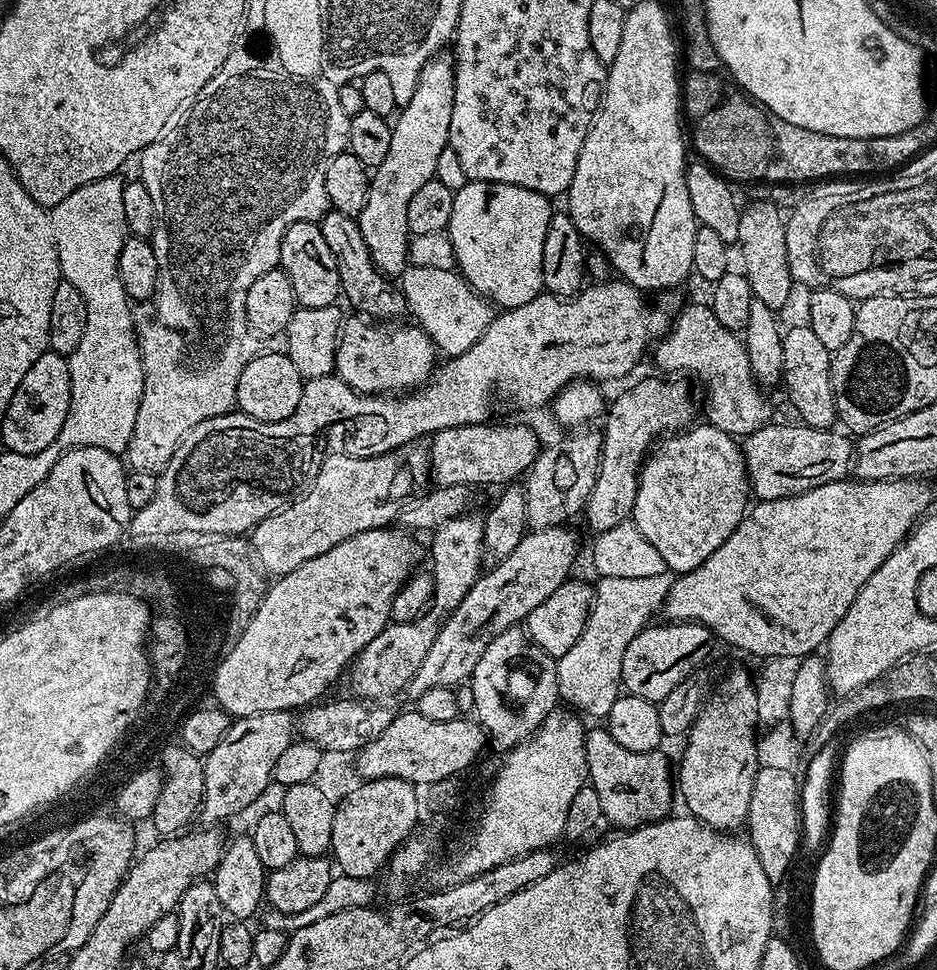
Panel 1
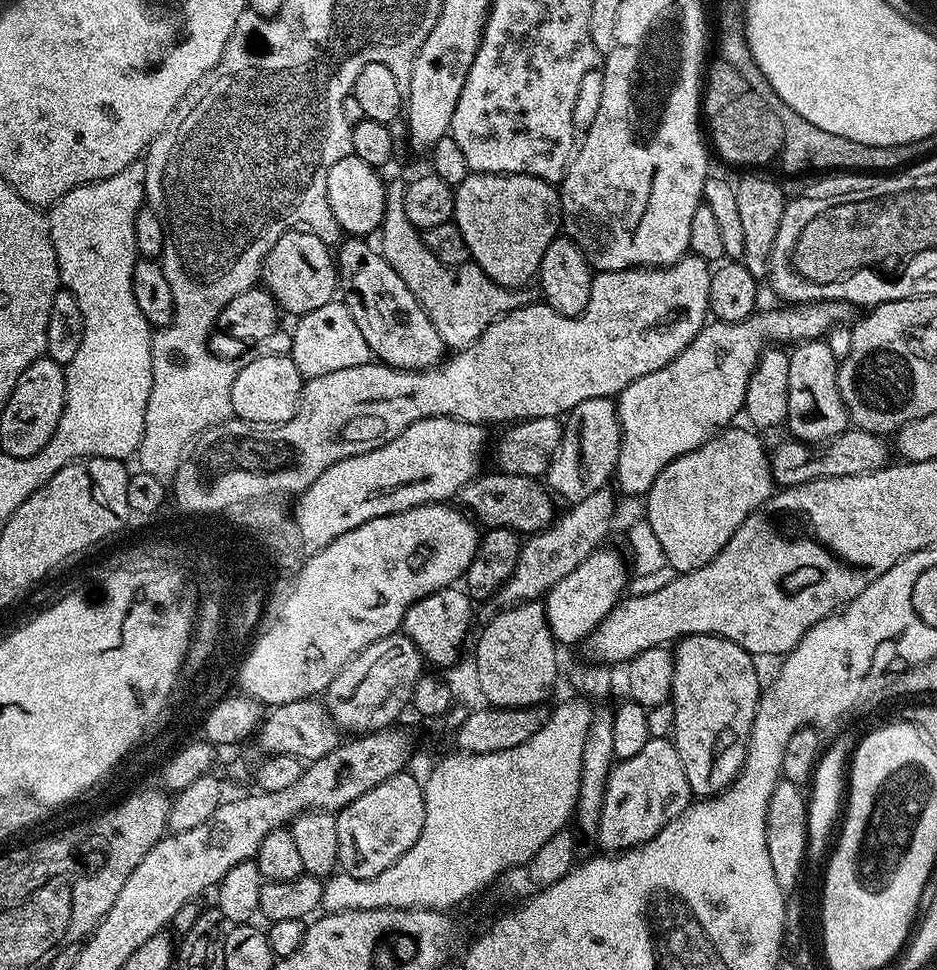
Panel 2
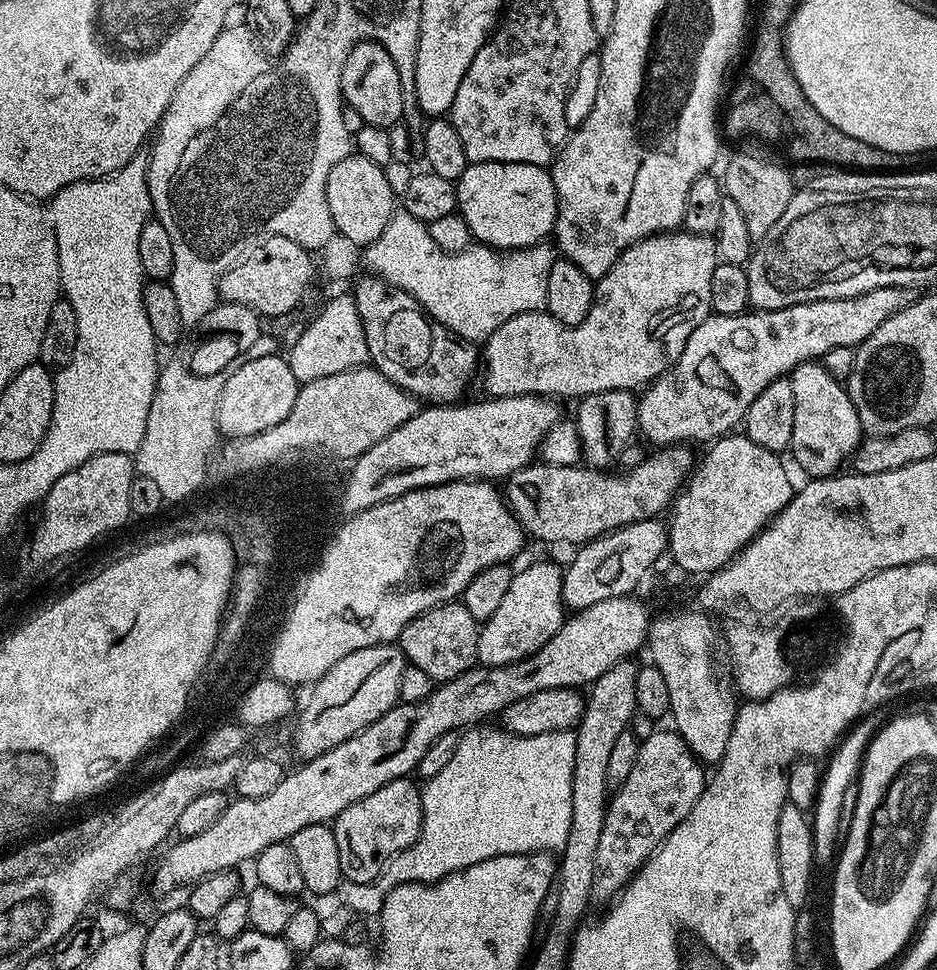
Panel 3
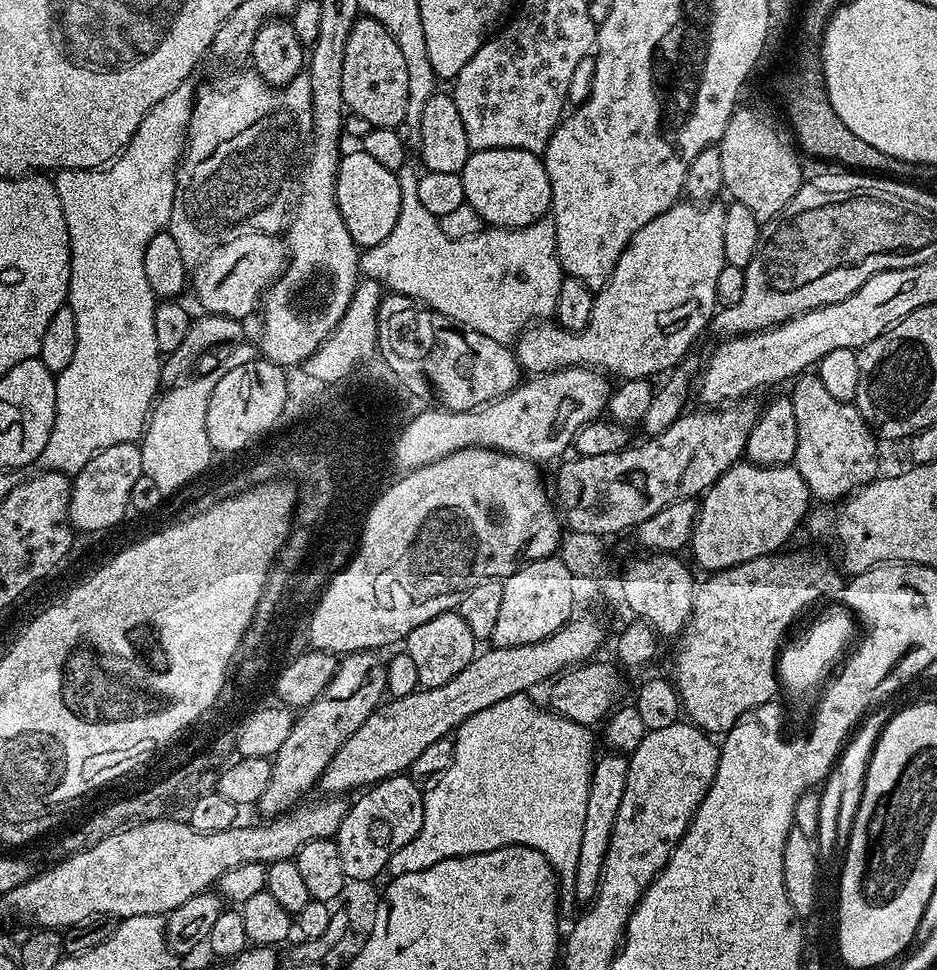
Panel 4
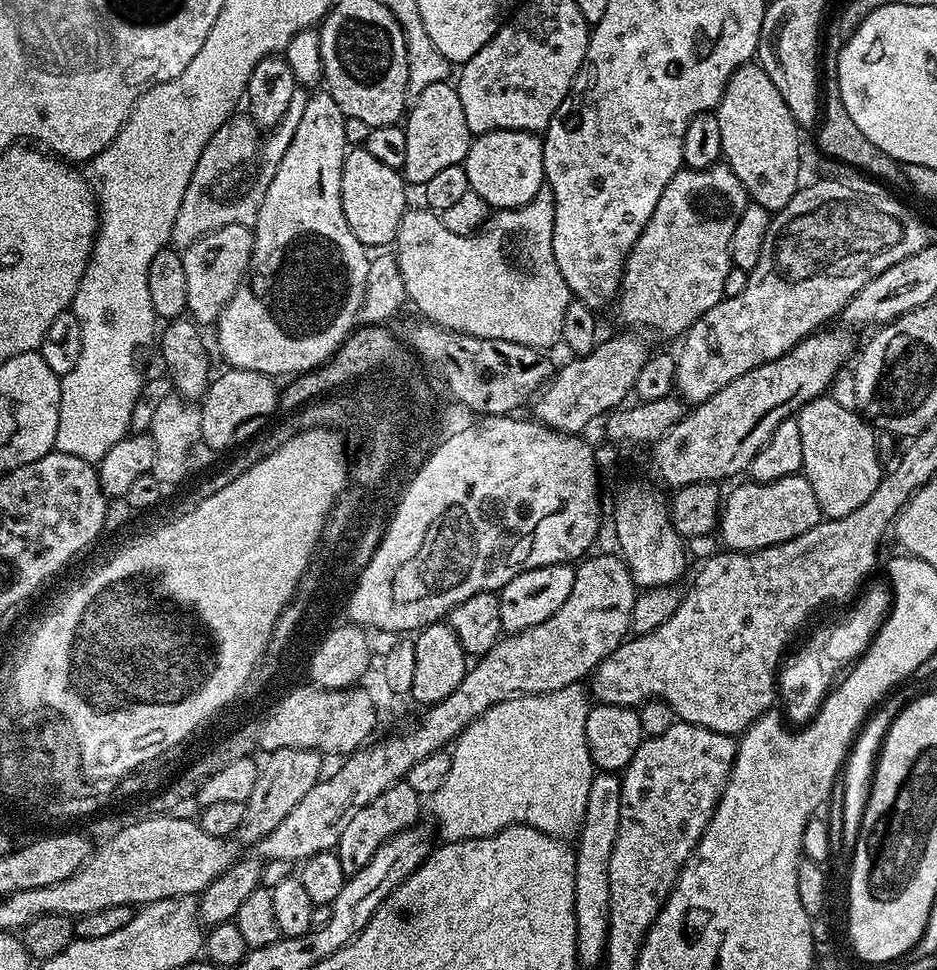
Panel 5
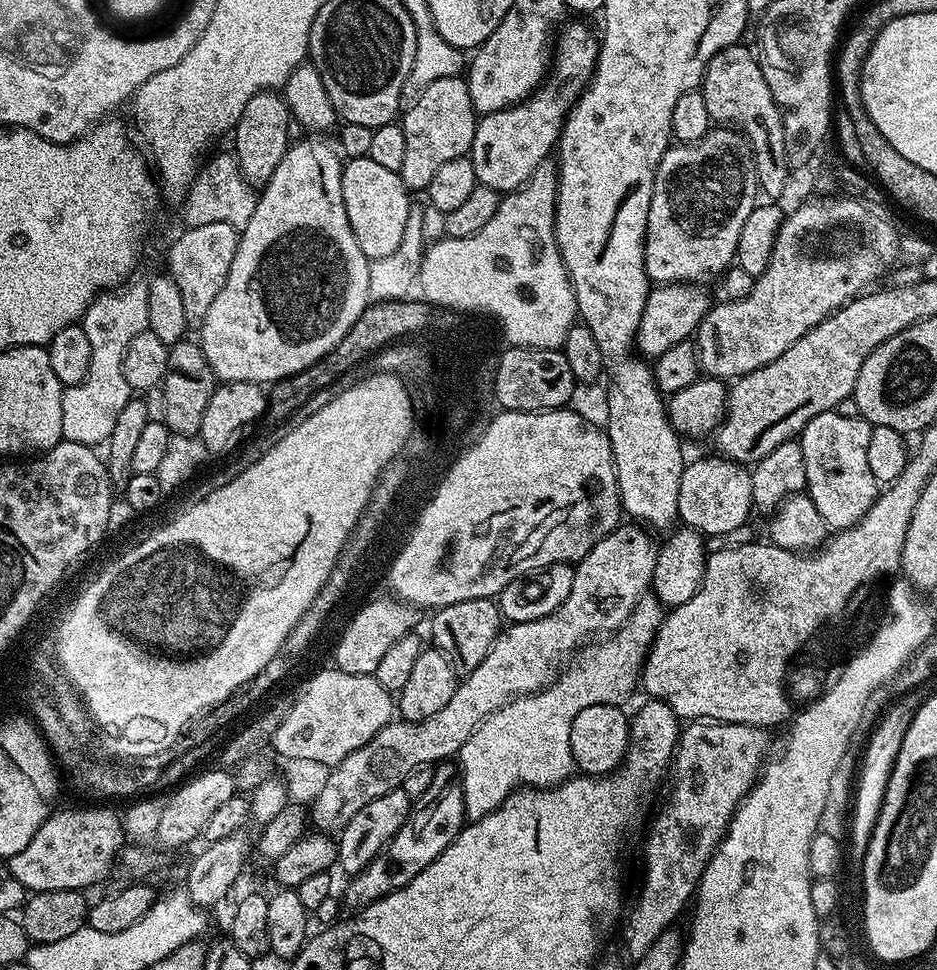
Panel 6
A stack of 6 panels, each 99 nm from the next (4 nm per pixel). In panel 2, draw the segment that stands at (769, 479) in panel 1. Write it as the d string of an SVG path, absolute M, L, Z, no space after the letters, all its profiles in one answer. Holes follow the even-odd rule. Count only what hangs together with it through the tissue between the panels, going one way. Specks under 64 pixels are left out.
M855 426L845 428L833 440L825 440L823 444L805 444L803 440L788 438L785 444L771 449L772 479L784 488L795 488L811 480L870 474L879 468L887 468L890 463L890 444L884 440L887 439L883 435Z

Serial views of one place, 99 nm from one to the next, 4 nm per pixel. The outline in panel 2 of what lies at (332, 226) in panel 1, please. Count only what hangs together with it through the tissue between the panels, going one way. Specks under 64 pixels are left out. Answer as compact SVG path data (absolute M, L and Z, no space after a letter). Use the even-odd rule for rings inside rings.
M344 238L335 253L336 270L338 273L338 292L342 302L350 310L354 323L358 326L358 334L366 338L366 346L370 346L373 357L379 363L389 364L392 368L434 368L441 363L445 355L445 345L440 342L438 330L434 330L434 322L422 310L418 298L410 294L406 282L394 274L394 266L386 262L386 258L375 247L368 245L364 238Z

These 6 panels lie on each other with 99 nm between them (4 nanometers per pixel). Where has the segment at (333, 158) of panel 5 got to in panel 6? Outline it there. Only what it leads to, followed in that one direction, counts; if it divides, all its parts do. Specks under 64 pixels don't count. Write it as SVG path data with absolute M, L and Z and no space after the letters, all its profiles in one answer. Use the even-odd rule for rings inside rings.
M308 138L312 140L300 140L291 145L287 154L278 162L278 170L270 178L270 182L264 185L262 191L256 197L254 214L250 214L250 222L239 233L236 241L236 253L234 262L230 262L230 274L226 274L226 282L222 290L218 290L218 298L210 302L210 310L206 310L204 325L198 329L198 343L200 349L206 354L206 362L210 362L210 370L214 370L217 381L220 382L254 382L261 386L271 385L278 380L287 380L290 376L297 376L302 370L306 370L312 364L317 364L321 358L358 322L358 318L367 310L370 297L370 274L368 273L369 259L362 254L362 246L358 246L358 238L354 238L354 230L350 230L346 218L346 202L342 198L342 160L337 149L327 144L324 138Z

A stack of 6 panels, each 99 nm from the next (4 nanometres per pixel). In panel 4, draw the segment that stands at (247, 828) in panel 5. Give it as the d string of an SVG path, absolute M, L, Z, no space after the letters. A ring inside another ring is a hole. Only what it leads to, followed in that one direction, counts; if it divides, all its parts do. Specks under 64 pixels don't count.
M372 652L347 653L320 696L295 717L290 734L286 734L286 742L282 742L271 757L270 782L266 782L258 805L258 811L264 815L261 817L276 818L287 813L300 802L303 792L315 789L342 742L380 706L387 691L385 663L375 656Z

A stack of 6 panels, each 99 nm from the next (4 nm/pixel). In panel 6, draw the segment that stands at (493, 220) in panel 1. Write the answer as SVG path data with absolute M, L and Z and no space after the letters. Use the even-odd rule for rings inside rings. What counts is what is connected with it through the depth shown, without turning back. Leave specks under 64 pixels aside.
M568 22L559 29L554 44L554 63L535 93L521 104L489 112L477 119L470 153L477 185L493 188L499 194L515 192L542 161L553 155L564 120L587 88L599 53L600 42L590 25Z

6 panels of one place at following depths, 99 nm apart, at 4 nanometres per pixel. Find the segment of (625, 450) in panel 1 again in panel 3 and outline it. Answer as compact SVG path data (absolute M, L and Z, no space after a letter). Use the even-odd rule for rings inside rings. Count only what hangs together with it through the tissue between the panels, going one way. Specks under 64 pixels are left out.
M890 286L889 288L879 288L878 290L870 290L866 294L858 294L850 298L838 298L837 300L815 300L814 302L802 302L794 306L786 306L782 310L770 310L769 312L761 312L759 310L749 310L741 314L741 316L718 316L709 314L694 330L694 334L690 334L690 338L686 338L686 346L682 350L680 357L673 362L671 368L661 374L657 380L652 381L639 393L638 403L636 406L636 423L638 425L639 435L645 436L650 443L656 444L652 446L667 446L669 444L684 444L692 442L688 440L708 440L715 441L717 438L731 433L732 428L741 423L750 410L750 404L754 402L758 394L766 386L770 385L780 377L787 377L794 371L799 364L805 364L807 360L819 361L832 348L851 348L855 349L866 338L870 338L870 334L874 334L874 330L878 330L878 326L882 326L882 322L886 322L886 318L890 318L898 310L902 310L906 306L910 306L918 299L916 288L899 288L898 286Z

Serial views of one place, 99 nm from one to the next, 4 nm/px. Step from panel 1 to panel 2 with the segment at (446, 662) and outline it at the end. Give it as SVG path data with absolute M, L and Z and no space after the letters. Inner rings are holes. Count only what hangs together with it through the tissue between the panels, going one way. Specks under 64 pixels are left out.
M604 485L584 498L582 502L565 509L543 531L533 533L525 539L520 547L518 564L514 568L514 574L497 592L494 600L497 605L511 606L524 603L528 600L541 599L547 595L562 578L570 574L575 566L580 565L589 557L589 554L601 547L607 536L614 514L616 512L615 489L611 485Z

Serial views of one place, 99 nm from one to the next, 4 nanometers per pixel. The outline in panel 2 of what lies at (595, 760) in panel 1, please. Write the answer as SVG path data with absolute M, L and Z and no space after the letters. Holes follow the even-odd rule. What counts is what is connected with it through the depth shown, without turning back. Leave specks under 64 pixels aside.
M671 739L648 740L634 758L616 760L612 765L598 833L598 841L604 847L601 849L615 854L650 842L662 826L678 818L693 800L690 782L686 782L686 770L682 770L682 758L678 758L678 750Z

